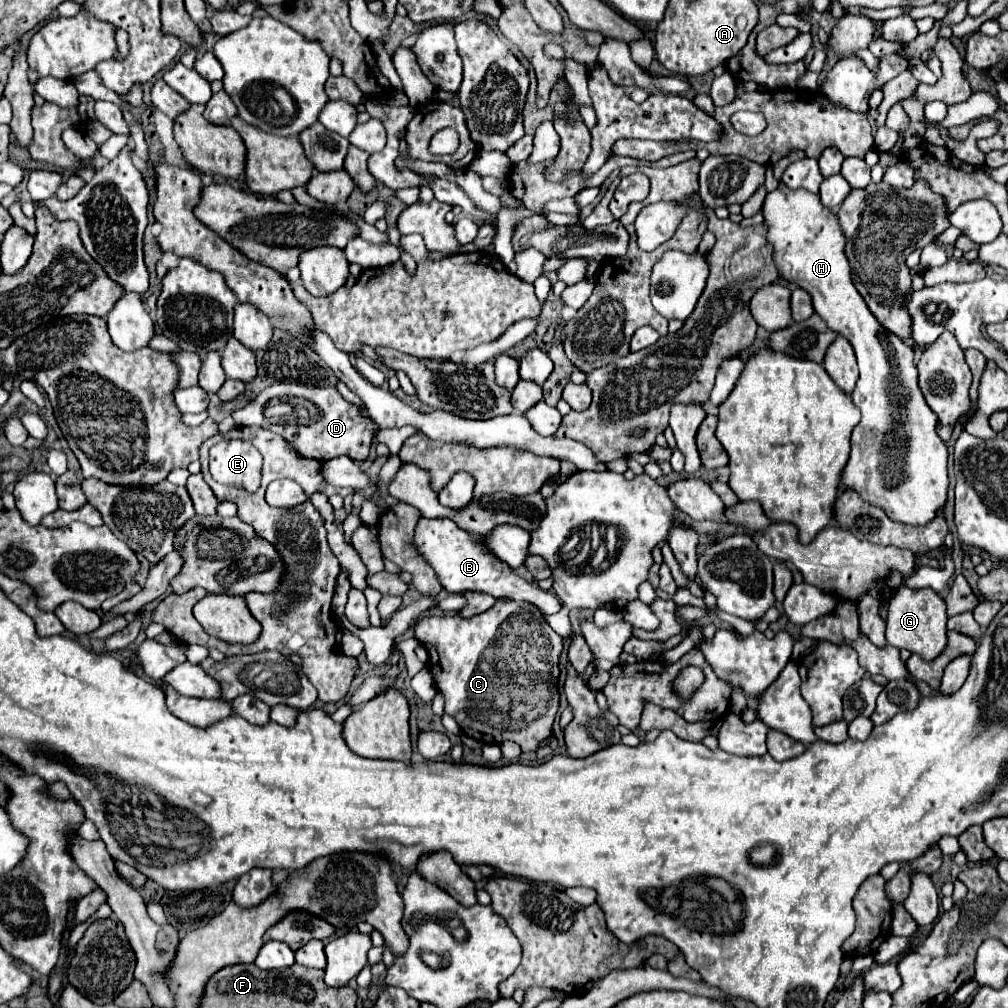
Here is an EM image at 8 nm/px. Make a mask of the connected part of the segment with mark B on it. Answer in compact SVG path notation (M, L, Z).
M420 517L412 543L416 545L416 551L424 557L424 561L434 569L440 585L448 593L478 591L478 593L488 593L492 597L512 597L516 601L530 601L538 605L544 615L552 615L560 609L560 601L554 593L542 591L538 583L518 577L508 565L492 557L492 553L488 553L480 545L480 539L482 539L480 535L470 535L462 531L452 519Z

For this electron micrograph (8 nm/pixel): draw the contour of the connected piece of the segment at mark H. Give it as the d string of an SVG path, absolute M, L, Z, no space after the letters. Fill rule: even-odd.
M780 183L778 189L766 195L764 205L762 205L762 215L764 215L764 225L768 231L768 241L774 247L774 263L776 263L776 269L780 271L780 277L810 293L814 311L826 321L826 325L832 331L840 333L852 343L854 353L858 357L860 379L856 383L856 389L852 391L852 401L862 411L862 421L852 431L852 439L850 439L852 451L850 451L848 465L844 467L844 473L842 473L842 487L856 489L860 497L864 497L864 501L876 507L882 507L888 513L888 517L892 517L894 521L908 523L908 525L924 525L932 521L936 511L942 509L946 503L948 451L946 451L944 441L938 437L936 432L937 416L932 409L928 409L916 385L914 351L906 347L900 337L896 337L894 333L888 333L888 329L878 323L878 319L872 315L862 295L856 291L852 283L850 265L844 253L846 239L838 225L838 217L834 211L824 209L818 195L808 193L806 189L790 189L784 183ZM894 387L900 389L898 397L894 395ZM890 437L904 439L904 447L900 447L900 463L898 463L900 475L894 475L894 469L890 467L890 459L884 453L884 449L888 447L886 439Z

